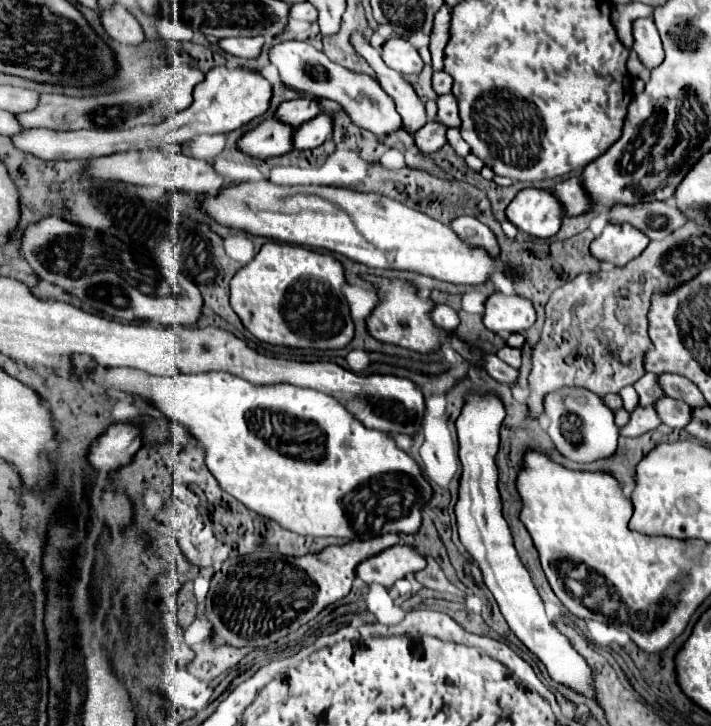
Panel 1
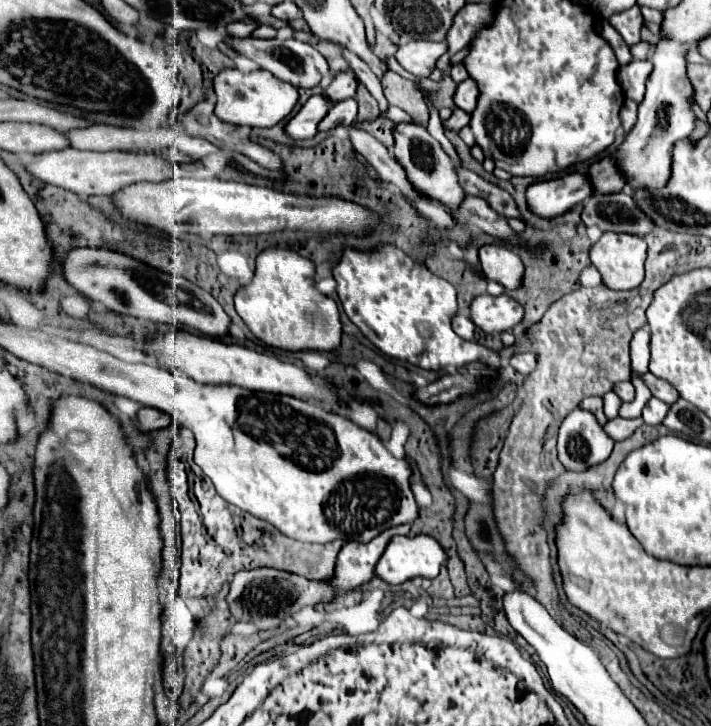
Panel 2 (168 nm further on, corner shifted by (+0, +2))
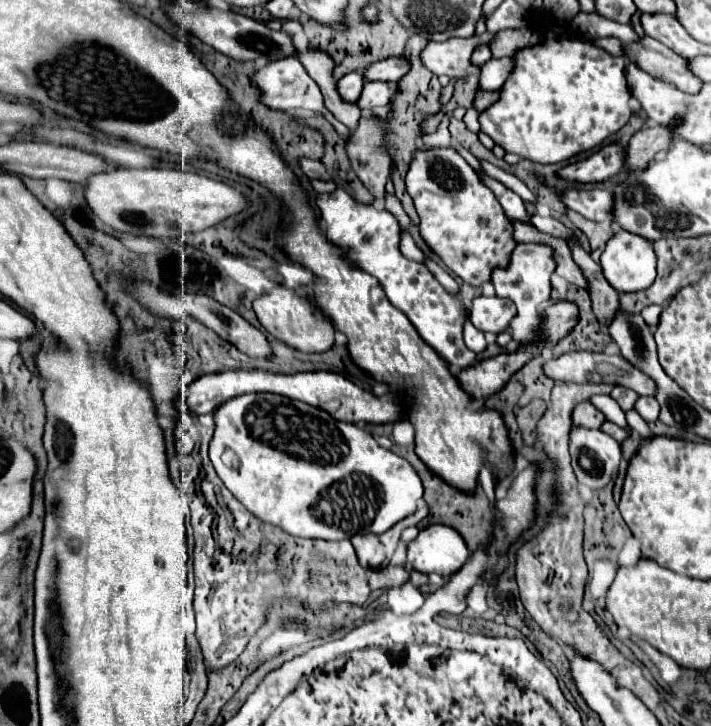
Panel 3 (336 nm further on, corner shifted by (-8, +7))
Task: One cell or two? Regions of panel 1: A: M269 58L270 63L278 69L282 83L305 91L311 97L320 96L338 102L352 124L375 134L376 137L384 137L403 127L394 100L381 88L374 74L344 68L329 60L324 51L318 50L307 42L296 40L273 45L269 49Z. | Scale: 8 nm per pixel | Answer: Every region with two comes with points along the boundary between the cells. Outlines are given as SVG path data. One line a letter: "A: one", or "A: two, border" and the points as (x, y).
A: one

